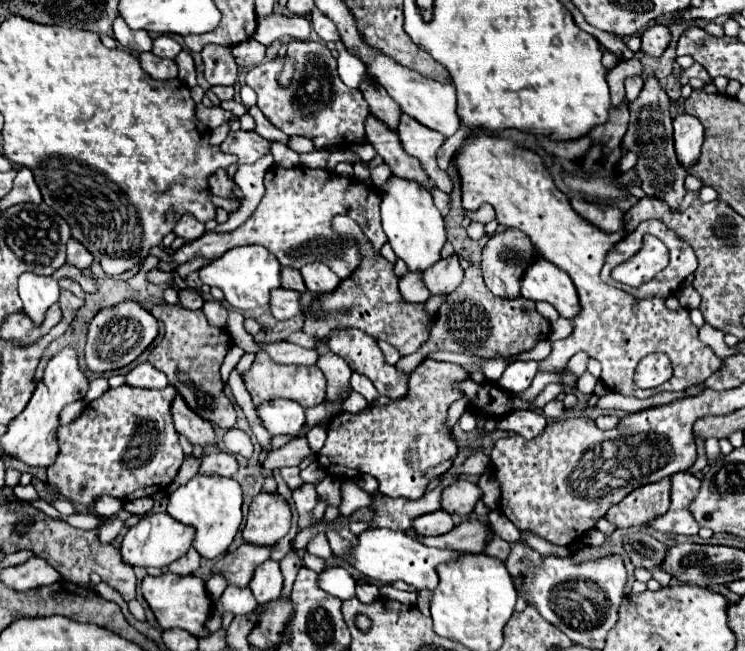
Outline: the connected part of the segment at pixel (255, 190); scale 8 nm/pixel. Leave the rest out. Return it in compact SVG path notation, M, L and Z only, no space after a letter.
M269 152L254 164L239 166L239 170L235 174L235 180L237 180L237 186L243 194L241 206L237 210L229 212L229 220L223 222L223 224L217 224L215 232L235 230L237 226L241 226L253 214L253 210L257 208L257 204L265 194L264 175L273 165L274 159L271 152Z

